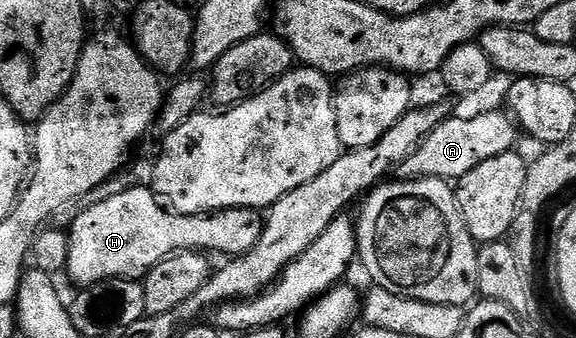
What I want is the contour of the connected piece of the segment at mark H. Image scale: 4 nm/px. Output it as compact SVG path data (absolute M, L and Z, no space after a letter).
M150 188L115 191L103 202L82 211L72 223L67 233L69 255L65 273L79 287L94 287L98 281L106 283L112 277L142 279L159 261L177 253L179 245L188 251L224 253L222 256L227 259L240 257L257 247L264 220L258 209L221 209L218 213L186 217L162 204Z

